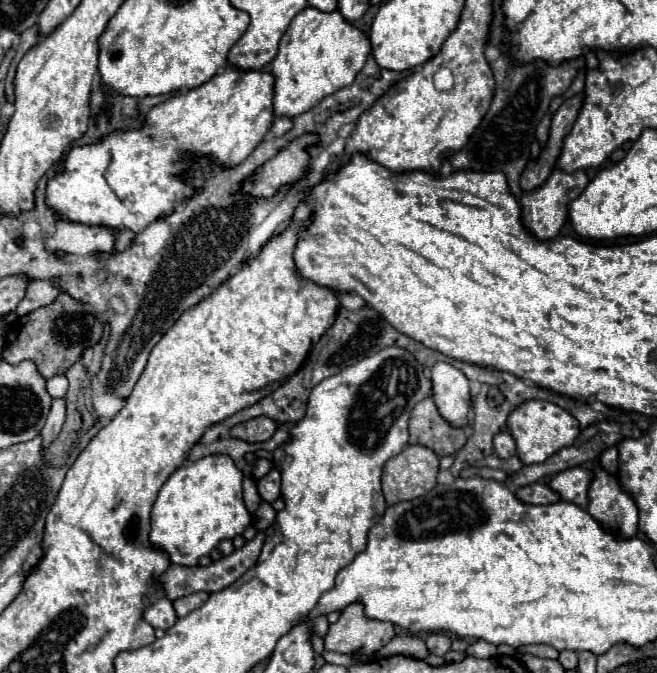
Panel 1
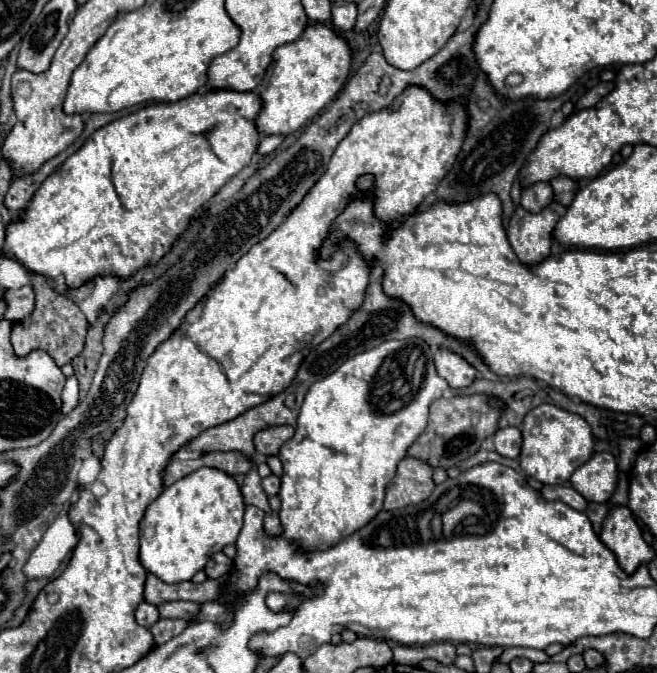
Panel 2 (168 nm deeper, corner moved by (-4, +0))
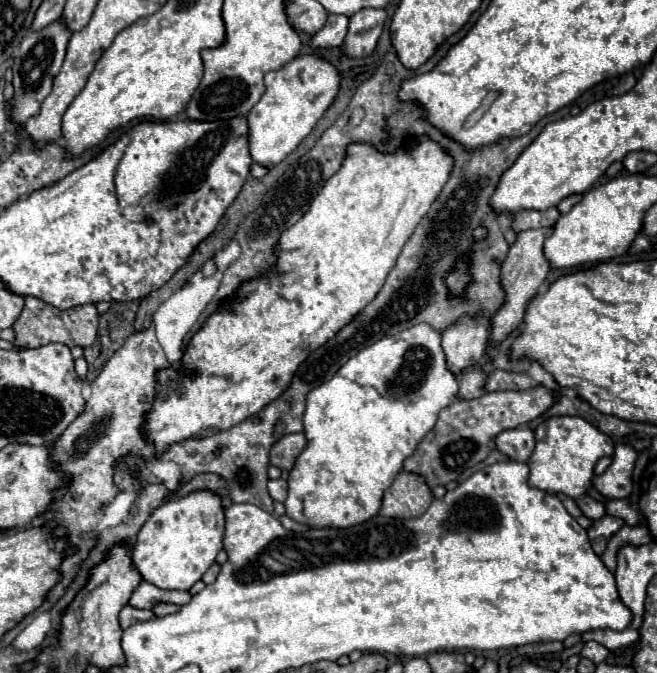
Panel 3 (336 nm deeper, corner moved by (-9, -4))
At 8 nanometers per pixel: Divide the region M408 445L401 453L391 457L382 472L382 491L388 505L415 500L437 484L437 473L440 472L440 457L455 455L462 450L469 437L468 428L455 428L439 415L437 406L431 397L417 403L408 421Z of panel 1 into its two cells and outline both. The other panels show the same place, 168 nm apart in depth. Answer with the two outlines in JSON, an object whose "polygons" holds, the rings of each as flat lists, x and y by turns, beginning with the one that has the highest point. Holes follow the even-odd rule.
{"polygons":[[[431,397,417,403,408,421,408,443,427,446,440,457,455,455,469,437,468,428,455,428,439,415]],[[410,444,401,453,391,457,382,472,382,491,388,505,398,502,415,500,425,494,437,484,437,473,440,472,440,456,427,446]]]}

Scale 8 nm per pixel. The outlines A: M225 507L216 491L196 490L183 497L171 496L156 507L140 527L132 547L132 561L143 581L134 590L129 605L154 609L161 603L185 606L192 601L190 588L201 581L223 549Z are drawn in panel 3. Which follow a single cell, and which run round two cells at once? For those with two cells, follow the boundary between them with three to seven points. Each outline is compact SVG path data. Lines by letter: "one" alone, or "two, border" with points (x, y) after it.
A: two, border (143, 581), (150, 581), (163, 589), (185, 589), (189, 591)

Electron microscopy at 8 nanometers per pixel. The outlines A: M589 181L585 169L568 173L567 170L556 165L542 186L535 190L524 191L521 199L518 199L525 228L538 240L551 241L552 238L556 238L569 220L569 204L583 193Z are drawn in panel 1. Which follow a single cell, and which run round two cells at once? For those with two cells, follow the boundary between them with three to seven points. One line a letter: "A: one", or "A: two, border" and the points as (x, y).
A: one

